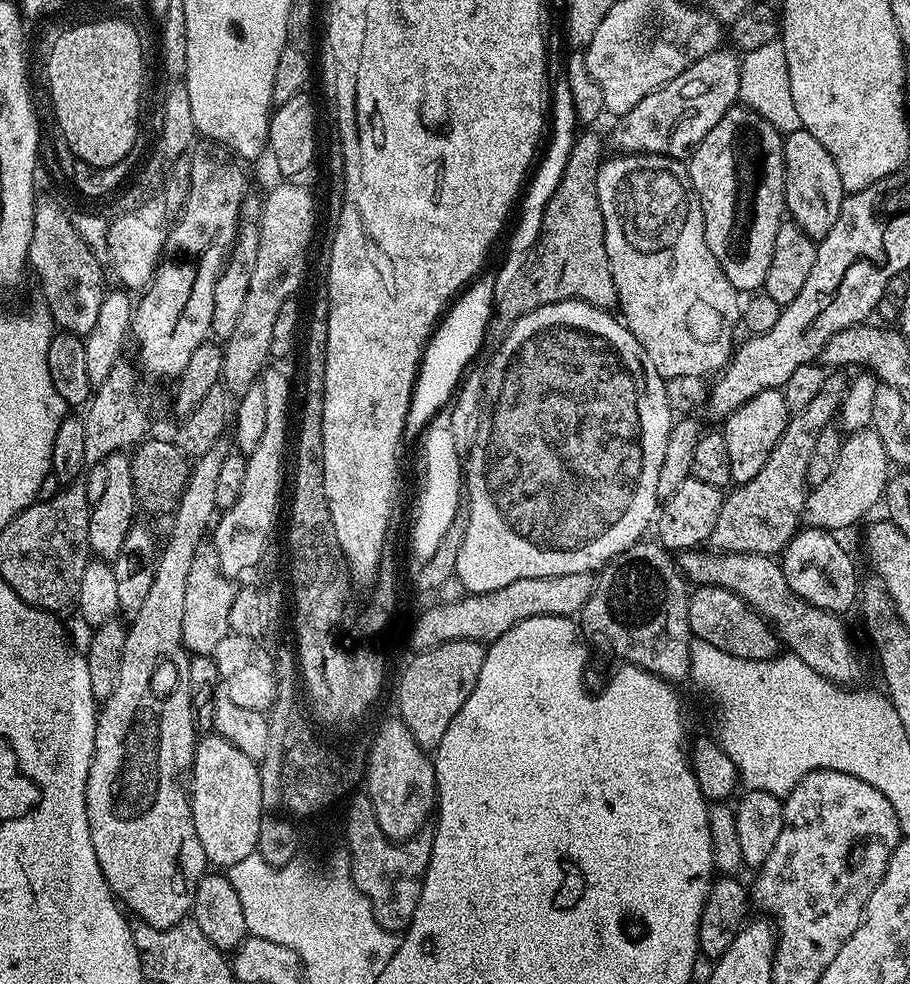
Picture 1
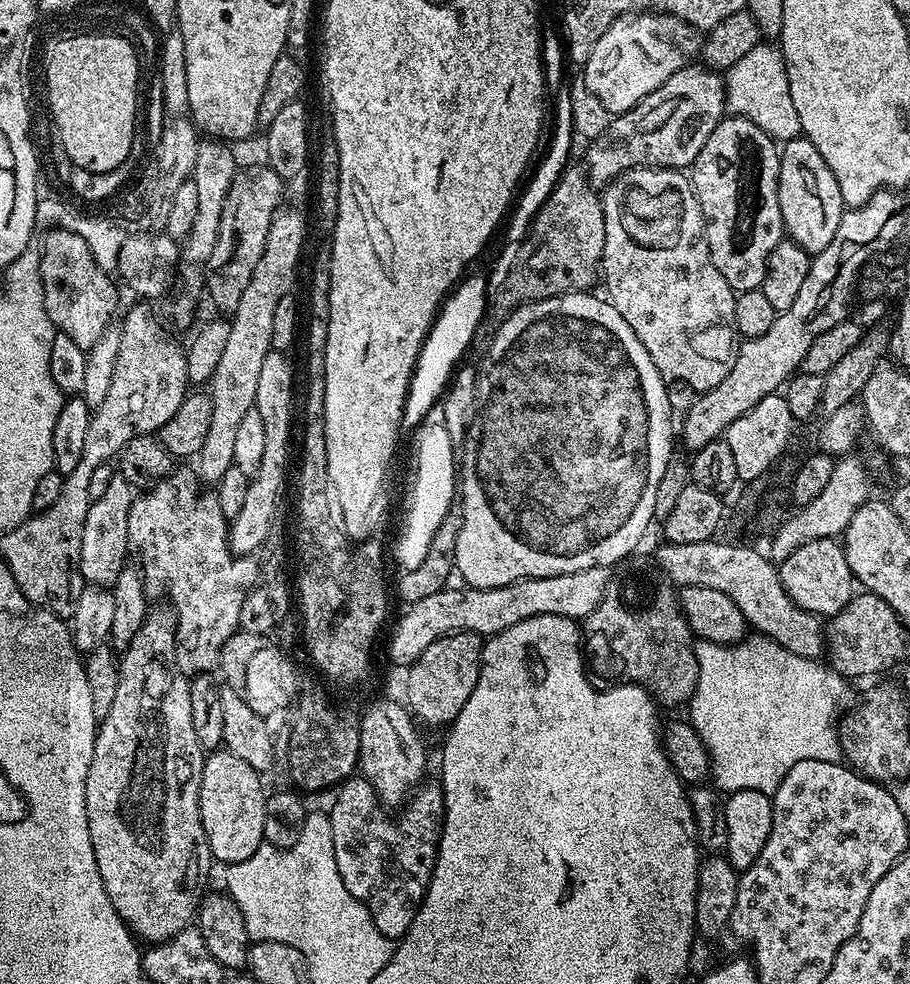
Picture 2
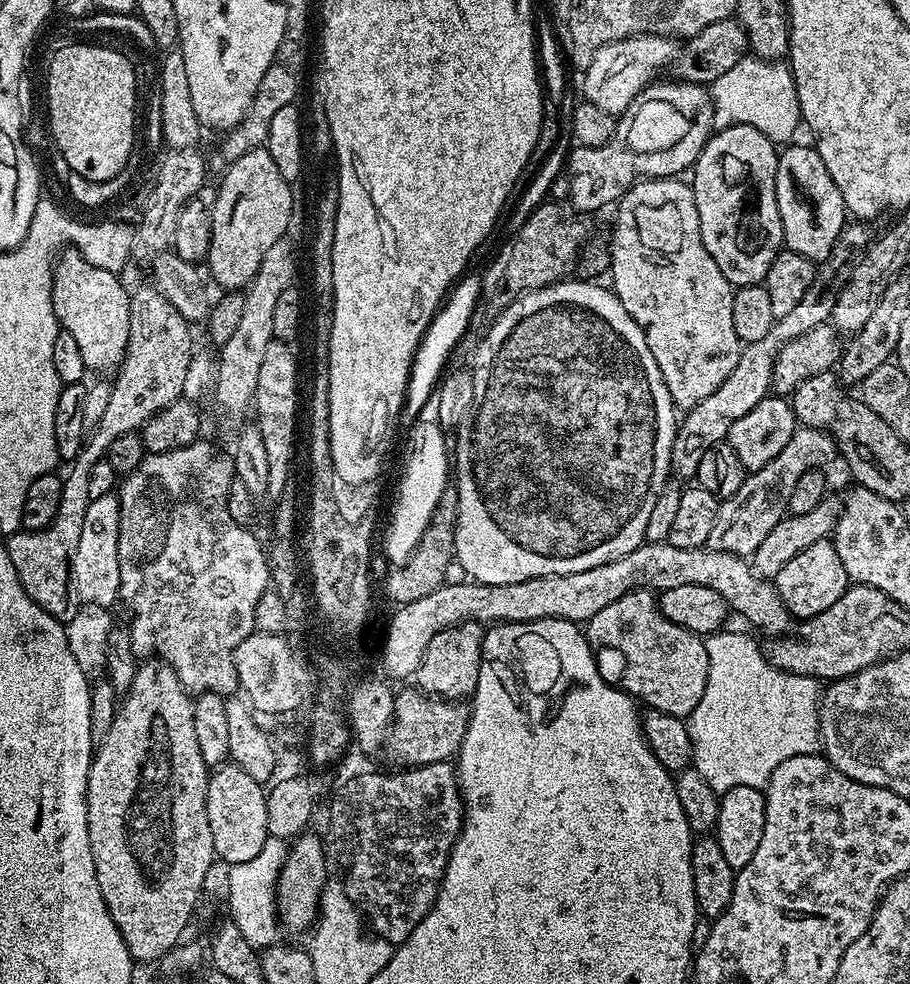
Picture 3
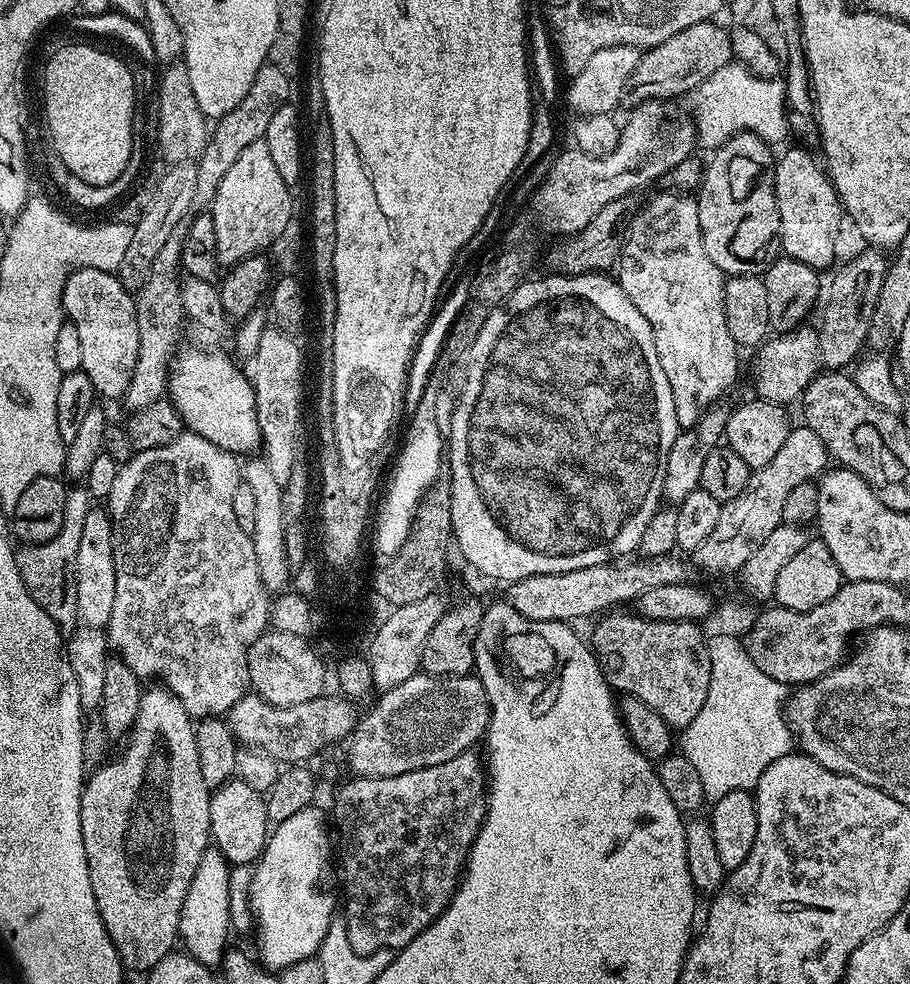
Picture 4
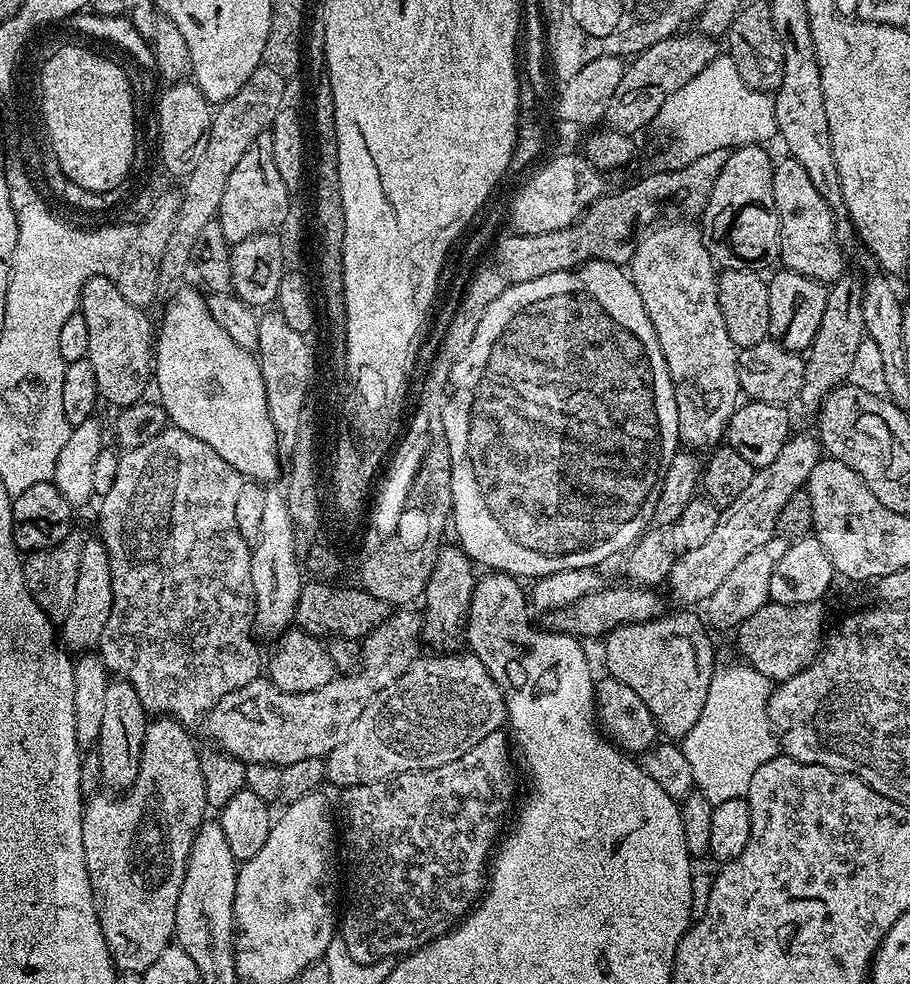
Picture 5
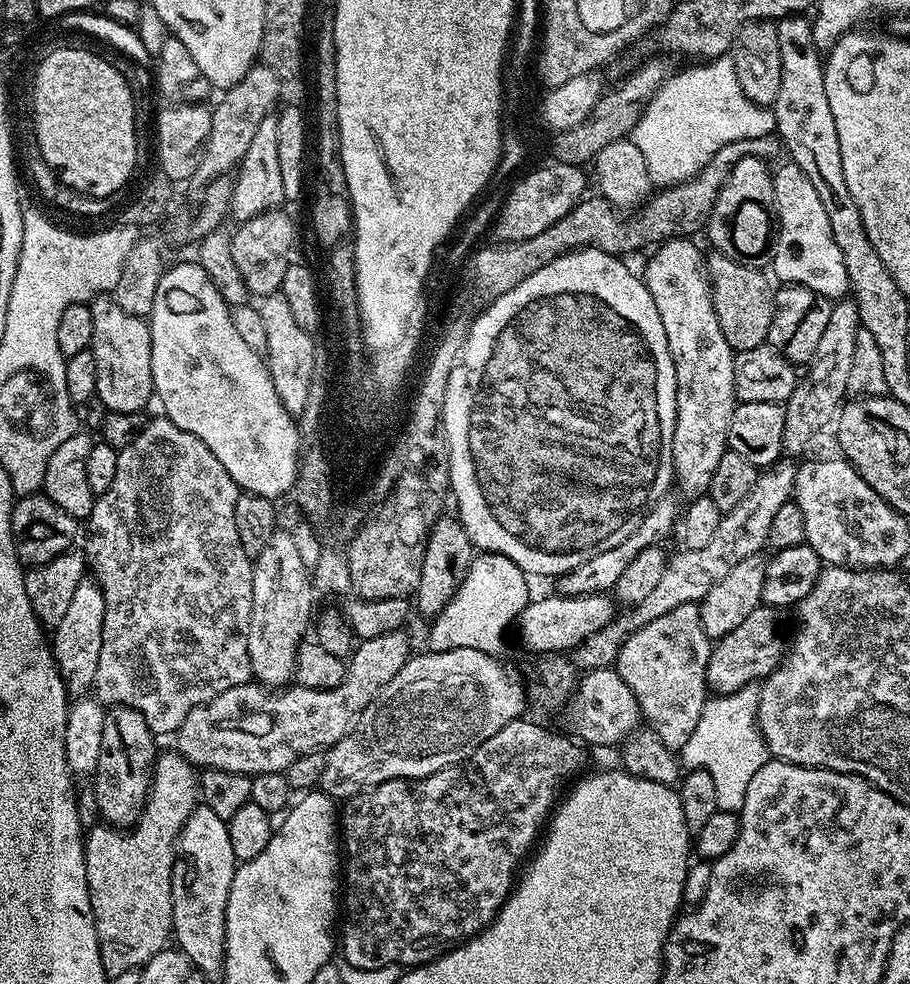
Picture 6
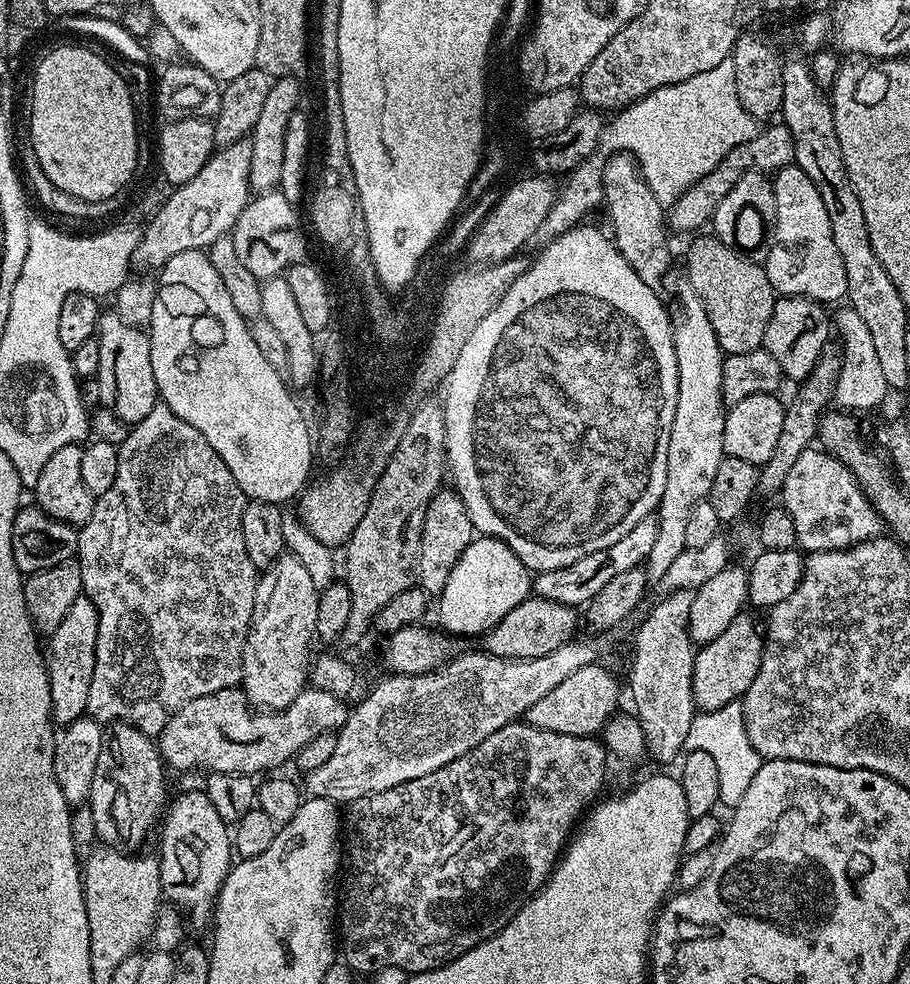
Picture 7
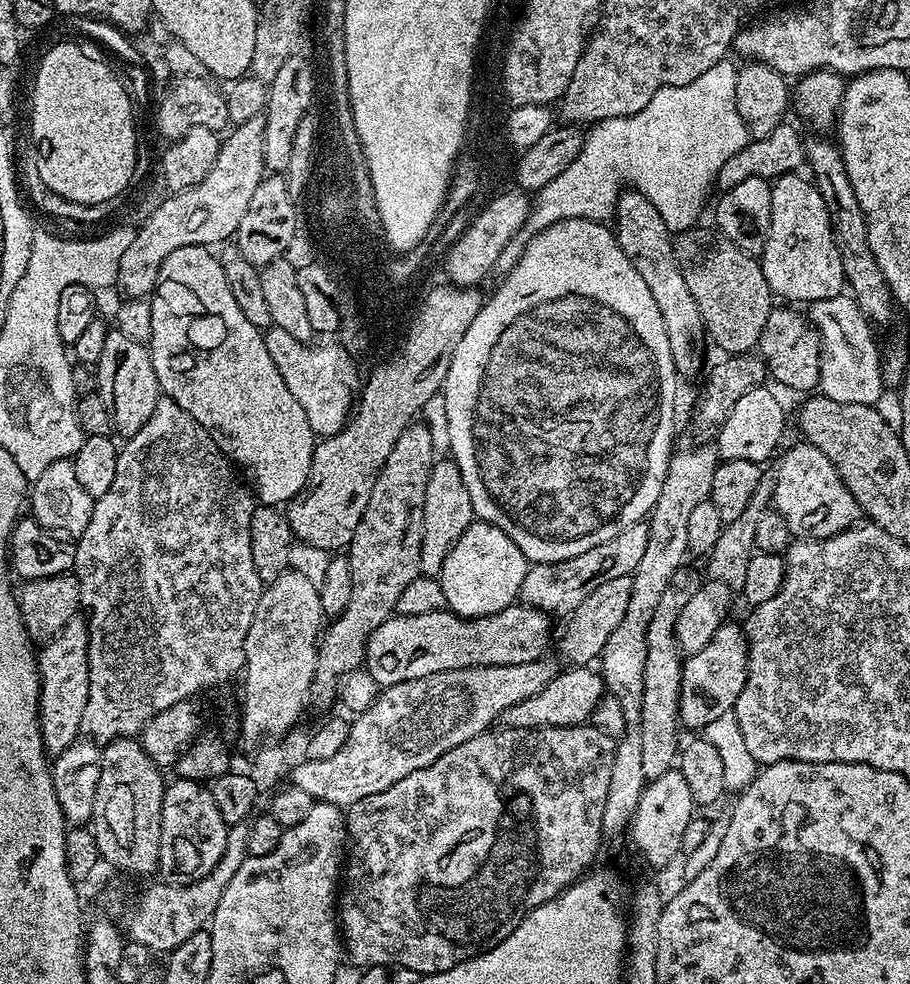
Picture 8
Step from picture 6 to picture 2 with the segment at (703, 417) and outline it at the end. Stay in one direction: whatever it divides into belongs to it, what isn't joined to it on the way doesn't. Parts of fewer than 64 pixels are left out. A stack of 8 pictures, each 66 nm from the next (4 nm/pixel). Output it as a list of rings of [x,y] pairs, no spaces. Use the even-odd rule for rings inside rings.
[[[631,168],[624,172],[619,178],[613,180],[607,188],[603,189],[602,199],[604,201],[604,221],[606,222],[606,242],[604,243],[604,259],[602,261],[602,280],[608,283],[607,299],[622,314],[622,318],[630,325],[630,330],[638,334],[638,342],[646,346],[654,366],[658,366],[660,377],[665,382],[677,380],[680,384],[689,384],[693,388],[693,393],[708,392],[726,374],[730,374],[730,369],[736,361],[736,349],[738,347],[738,333],[734,322],[734,306],[736,305],[737,293],[732,291],[732,287],[718,274],[718,266],[710,258],[708,243],[704,237],[704,215],[700,209],[700,203],[696,197],[696,192],[692,189],[692,181],[683,171],[675,168]]]

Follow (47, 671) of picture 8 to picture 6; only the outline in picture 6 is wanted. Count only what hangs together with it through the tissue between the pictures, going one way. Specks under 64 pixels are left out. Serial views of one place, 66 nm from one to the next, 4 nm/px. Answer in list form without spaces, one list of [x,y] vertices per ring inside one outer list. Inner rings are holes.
[[[86,578],[78,582],[74,589],[74,599],[66,610],[62,622],[51,633],[50,643],[52,653],[56,659],[56,665],[60,671],[60,677],[64,679],[64,685],[68,687],[68,695],[72,698],[79,698],[89,693],[96,682],[96,671],[98,670],[98,654],[102,654],[102,622],[106,618],[106,598],[102,598],[102,590],[95,579]]]

